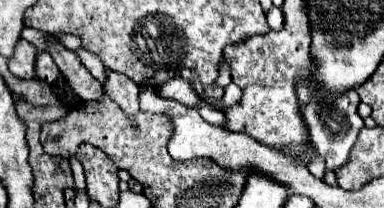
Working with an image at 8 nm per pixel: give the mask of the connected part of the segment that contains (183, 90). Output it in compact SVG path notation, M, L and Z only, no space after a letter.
M175 77L175 79L167 81L167 83L163 83L161 87L157 87L157 93L161 97L173 97L175 101L179 101L179 103L183 103L187 107L195 107L201 101L197 91L183 77Z

